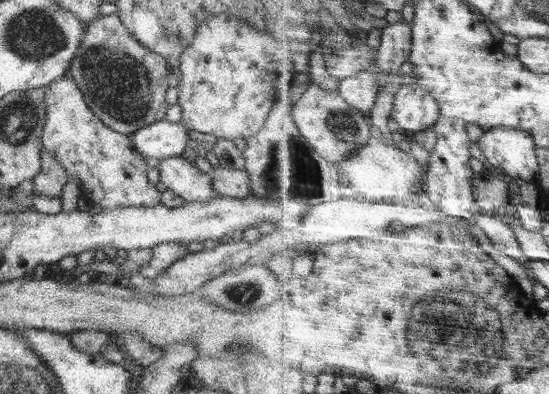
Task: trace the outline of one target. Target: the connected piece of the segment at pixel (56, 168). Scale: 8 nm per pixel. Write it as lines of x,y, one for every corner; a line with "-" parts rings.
43,147
41,150
41,171
33,178
36,196
46,196
47,199
61,198
63,187
68,182
65,168
55,160

